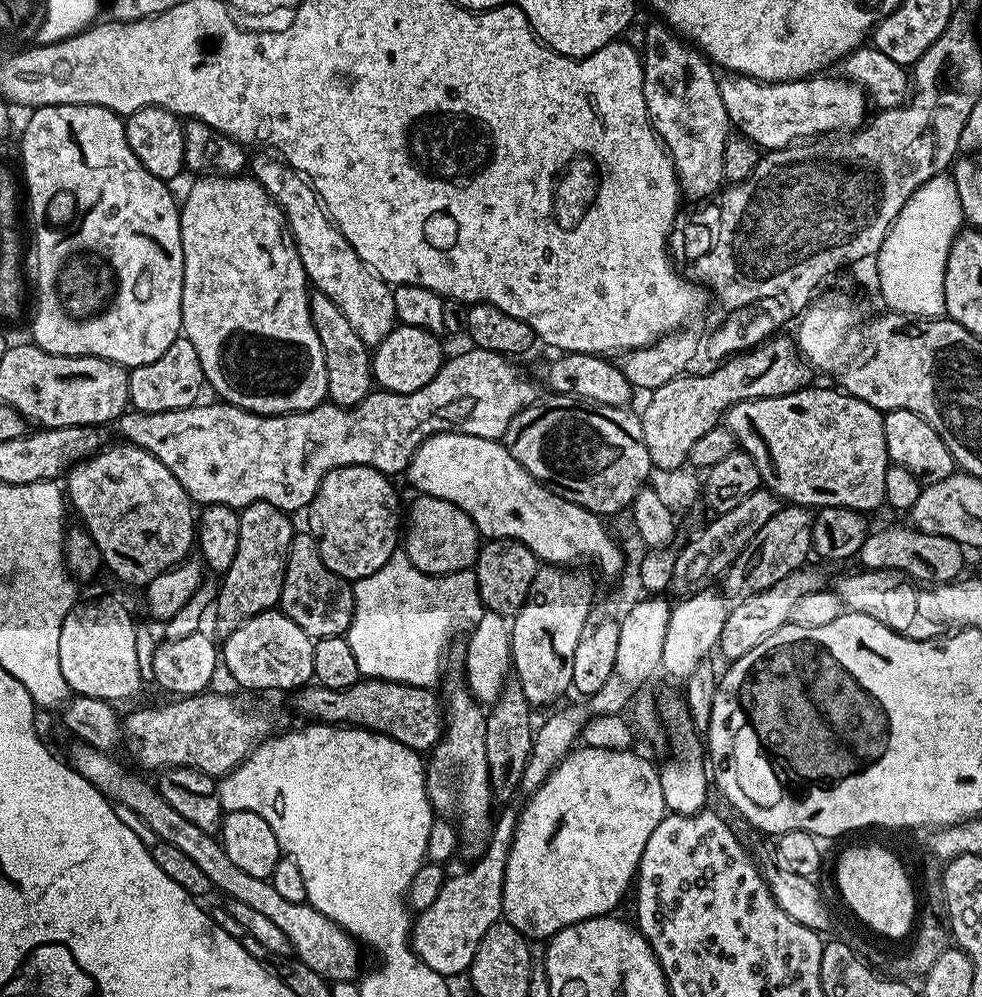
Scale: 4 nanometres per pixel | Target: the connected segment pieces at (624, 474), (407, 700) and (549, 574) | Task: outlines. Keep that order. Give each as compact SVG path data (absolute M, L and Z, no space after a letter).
M559 394L549 395L549 400L544 398L537 399L536 403L526 406L510 422L510 426L504 431L502 443L507 448L508 453L521 464L521 466L531 474L535 480L546 485L554 494L566 498L566 502L574 502L586 510L596 513L601 518L609 518L615 512L631 509L634 498L640 492L641 488L649 483L648 475L654 472L654 467L650 460L650 453L646 448L645 439L642 432L642 422L636 412L632 413L631 407L619 408L618 406L602 406L602 402L590 402L589 400L577 400L574 396L562 396Z
M362 678L346 690L330 690L312 682L295 689L291 696L293 706L302 715L309 716L312 719L309 721L324 726L355 726L388 736L415 752L428 754L444 732L445 705L434 693L432 688L419 688L396 678Z
M541 566L530 582L526 602L511 617L511 667L532 706L552 704L572 688L574 650L592 612L592 580L564 566Z

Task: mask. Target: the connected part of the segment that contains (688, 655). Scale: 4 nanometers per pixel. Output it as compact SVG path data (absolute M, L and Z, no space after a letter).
M699 590L691 595L685 595L680 605L673 607L669 614L669 626L666 627L666 638L662 647L660 667L663 675L672 680L683 682L694 674L694 666L698 662L711 657L714 649L720 643L722 626L726 626L726 618L730 611L725 597L719 591Z

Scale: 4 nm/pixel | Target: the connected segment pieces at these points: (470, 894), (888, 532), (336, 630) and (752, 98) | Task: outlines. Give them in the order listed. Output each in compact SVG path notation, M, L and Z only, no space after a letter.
M508 806L504 809L501 815L497 815L488 845L474 868L447 877L433 905L420 912L413 921L410 933L412 949L439 976L453 978L456 974L467 973L482 938L490 926L503 917L506 862L509 860L518 818L514 808L512 810Z
M905 526L905 528L884 528L881 532L876 532L876 530L869 531L866 542L862 542L860 547L858 560L859 563L864 563L861 565L865 569L893 568L896 571L904 572L913 581L920 582L920 580L925 580L925 585L932 586L949 584L956 580L964 572L962 571L964 568L964 555L966 555L966 552L962 545L950 538L926 534L917 528Z
M307 530L297 531L290 542L278 608L286 614L286 618L290 618L290 622L302 626L313 641L344 636L353 627L356 600L352 596L352 584L334 574L334 570L322 562L316 539Z
M727 73L719 79L719 93L729 123L756 147L772 151L801 139L842 134L864 126L868 116L868 99L864 89L842 78L834 80L826 77L804 77L769 84L748 76Z

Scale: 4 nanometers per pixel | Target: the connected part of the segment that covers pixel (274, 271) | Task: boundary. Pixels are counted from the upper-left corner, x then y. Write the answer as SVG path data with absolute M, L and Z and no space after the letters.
M244 174L239 176L202 176L193 179L193 181L188 197L182 200L179 205L182 254L184 255L182 322L180 326L185 338L194 342L194 350L198 350L198 362L202 362L207 387L213 388L220 395L217 397L223 403L245 408L246 411L256 412L260 416L281 416L287 412L305 412L314 406L325 403L328 394L326 358L322 354L322 342L318 342L314 322L310 322L308 276L304 273L302 258L298 258L298 250L292 233L288 231L284 211L273 202L270 194L266 194L266 190L258 181Z

